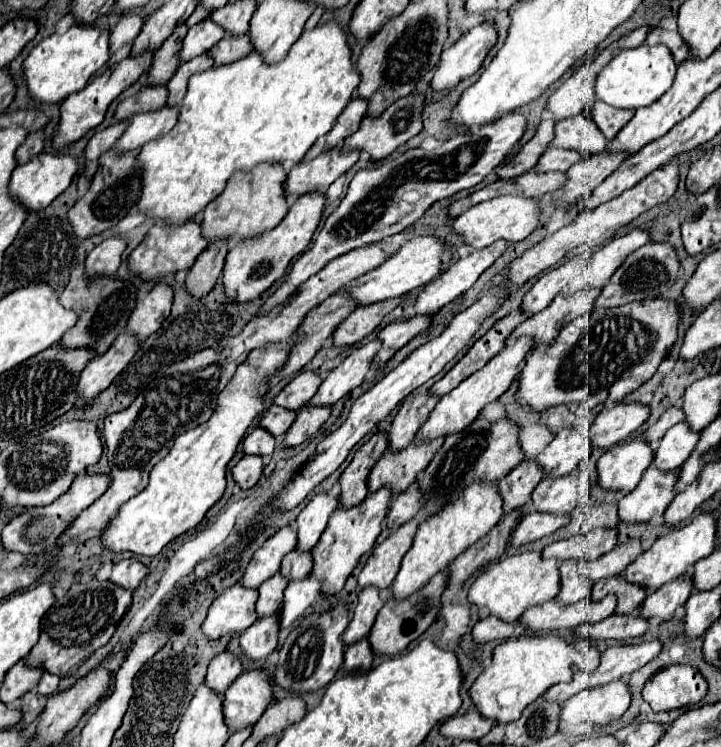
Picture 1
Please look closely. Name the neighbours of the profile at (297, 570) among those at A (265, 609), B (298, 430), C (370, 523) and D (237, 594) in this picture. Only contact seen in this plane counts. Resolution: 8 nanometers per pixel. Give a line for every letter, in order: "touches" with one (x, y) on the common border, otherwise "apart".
A: touches (284, 576)
B: apart
C: touches (312, 561)
D: apart

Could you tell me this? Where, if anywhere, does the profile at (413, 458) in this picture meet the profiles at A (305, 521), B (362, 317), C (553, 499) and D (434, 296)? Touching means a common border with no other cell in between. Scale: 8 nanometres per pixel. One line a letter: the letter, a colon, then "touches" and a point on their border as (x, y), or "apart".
A: apart
B: apart
C: apart
D: apart

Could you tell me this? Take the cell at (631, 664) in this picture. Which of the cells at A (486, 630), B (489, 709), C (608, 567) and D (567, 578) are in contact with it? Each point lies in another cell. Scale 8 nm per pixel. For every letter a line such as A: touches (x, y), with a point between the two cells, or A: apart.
A: apart
B: touches (559, 682)
C: apart
D: apart

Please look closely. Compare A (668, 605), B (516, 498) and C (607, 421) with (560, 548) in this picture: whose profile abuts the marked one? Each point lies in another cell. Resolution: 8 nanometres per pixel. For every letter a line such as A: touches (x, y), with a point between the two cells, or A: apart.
A: apart
B: apart
C: apart

